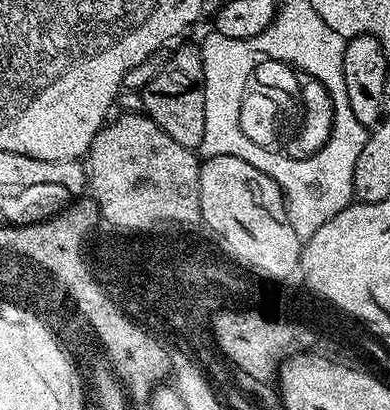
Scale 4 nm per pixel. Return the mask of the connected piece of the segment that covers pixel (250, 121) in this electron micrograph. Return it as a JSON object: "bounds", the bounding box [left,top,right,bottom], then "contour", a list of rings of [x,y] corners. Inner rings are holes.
{"bounds":[241,59,322,160],"contour":[[[279,59],[269,62],[269,64],[263,64],[261,76],[263,78],[249,78],[249,88],[275,90],[275,116],[277,118],[271,116],[271,102],[252,94],[249,102],[245,102],[245,106],[241,110],[241,122],[243,122],[241,126],[245,128],[247,138],[255,146],[263,148],[266,153],[272,153],[274,158],[283,160],[291,142],[297,142],[297,138],[303,136],[303,128],[309,120],[309,110],[313,108],[313,100],[309,100],[305,94],[313,84],[317,88],[321,88],[322,82],[315,76],[311,76],[305,68],[288,68],[286,64],[283,66],[283,74],[281,74]]]}

